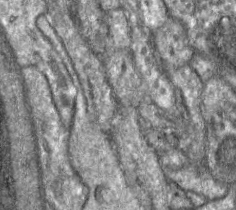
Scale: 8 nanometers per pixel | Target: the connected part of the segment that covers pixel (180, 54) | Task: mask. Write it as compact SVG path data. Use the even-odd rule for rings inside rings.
M171 16L153 32L153 42L158 59L165 68L189 64L195 52L189 43L185 26Z

